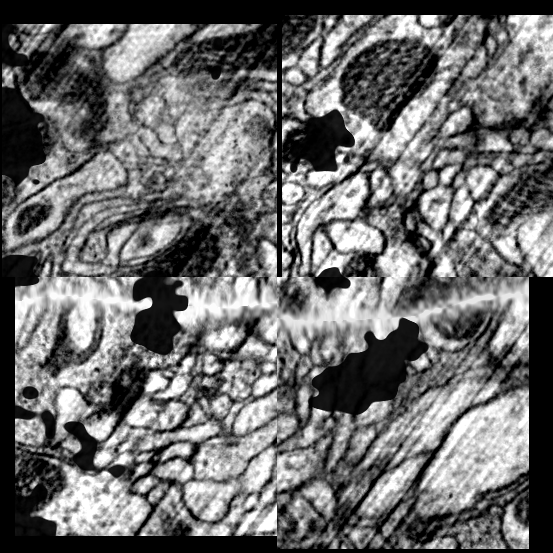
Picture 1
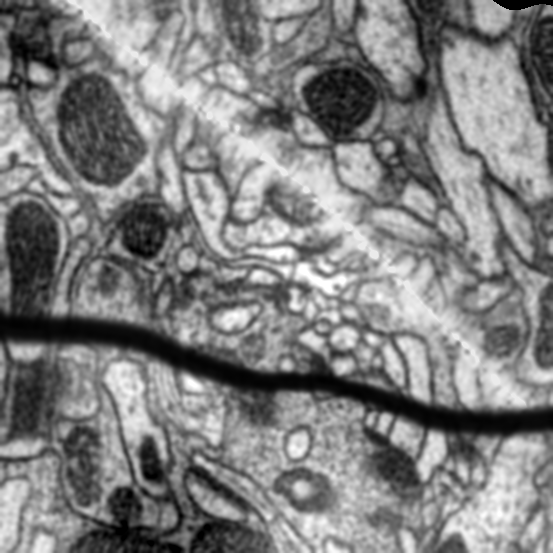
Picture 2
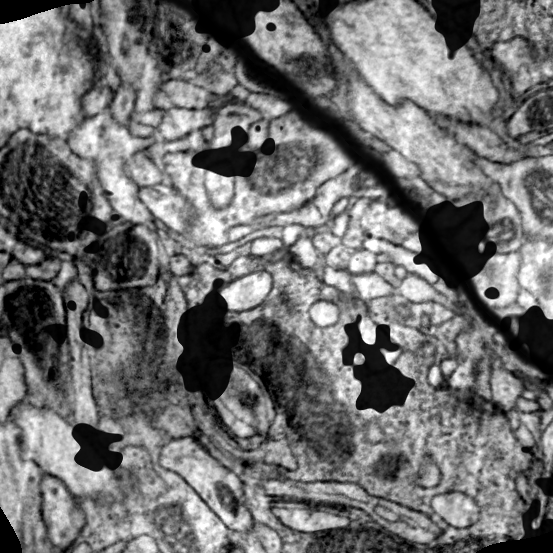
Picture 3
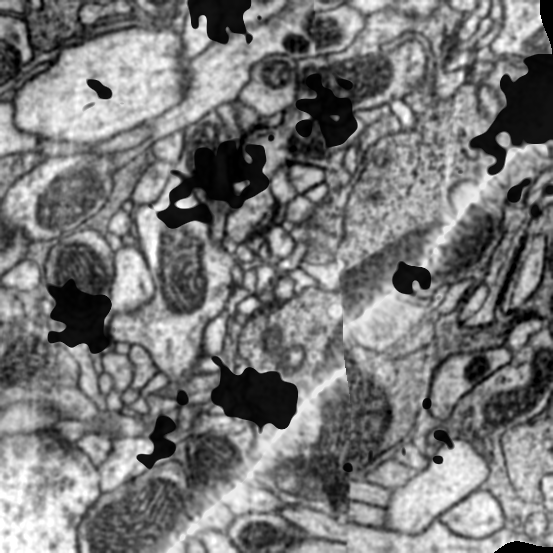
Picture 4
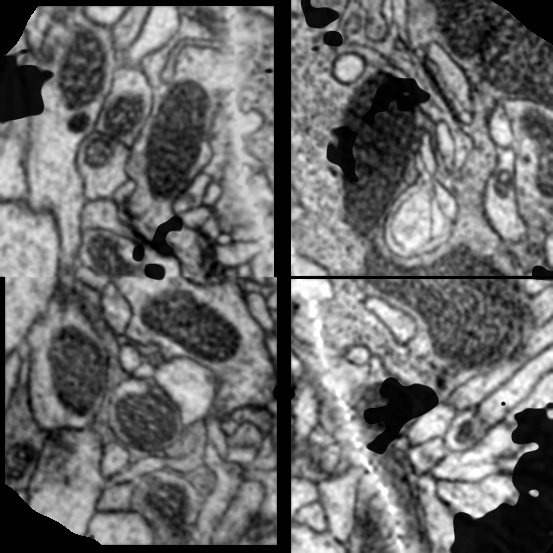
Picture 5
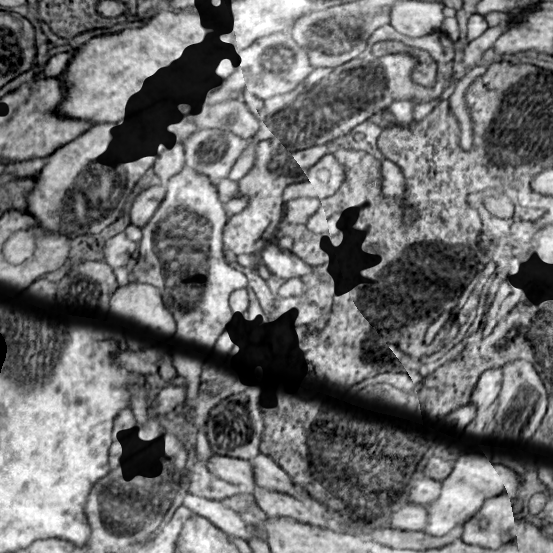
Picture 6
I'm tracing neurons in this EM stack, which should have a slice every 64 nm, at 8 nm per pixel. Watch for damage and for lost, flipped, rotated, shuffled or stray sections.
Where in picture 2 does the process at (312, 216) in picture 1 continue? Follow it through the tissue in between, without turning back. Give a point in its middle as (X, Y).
(207, 200)

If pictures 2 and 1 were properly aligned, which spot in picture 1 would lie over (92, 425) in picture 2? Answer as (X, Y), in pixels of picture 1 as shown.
(61, 146)

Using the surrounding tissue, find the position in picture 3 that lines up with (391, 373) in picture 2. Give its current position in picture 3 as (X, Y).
(420, 275)

